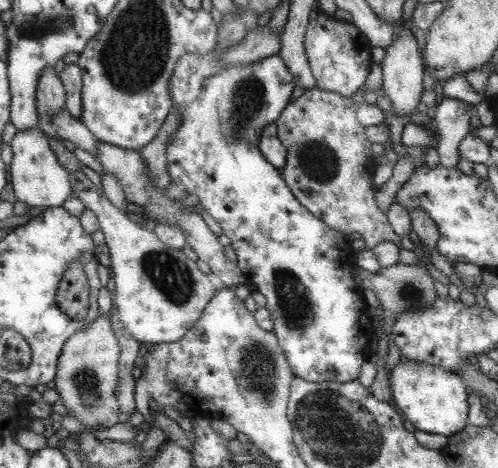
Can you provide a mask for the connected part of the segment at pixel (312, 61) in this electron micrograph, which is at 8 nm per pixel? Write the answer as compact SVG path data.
M321 10L311 11L308 16L303 52L307 57L311 75L315 80L315 88L322 92L333 92L341 97L350 97L365 82L370 59L369 43L365 37L343 15L331 17Z

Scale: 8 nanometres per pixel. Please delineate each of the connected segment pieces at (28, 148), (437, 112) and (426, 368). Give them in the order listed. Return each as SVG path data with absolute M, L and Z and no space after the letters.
M38 127L24 132L16 132L9 147L13 154L9 164L9 184L13 194L12 201L23 202L28 208L58 207L71 196L68 173L58 164L48 140Z
M444 98L431 110L431 118L434 122L434 129L439 133L439 140L434 148L439 155L439 165L442 168L453 169L457 167L459 162L458 147L461 140L470 133L470 119L473 110L467 104L452 98Z
M399 359L390 371L389 388L395 402L394 406L403 420L409 420L415 429L427 434L448 437L466 425L466 398L469 389L455 373L449 373L449 370L431 364L402 359Z

